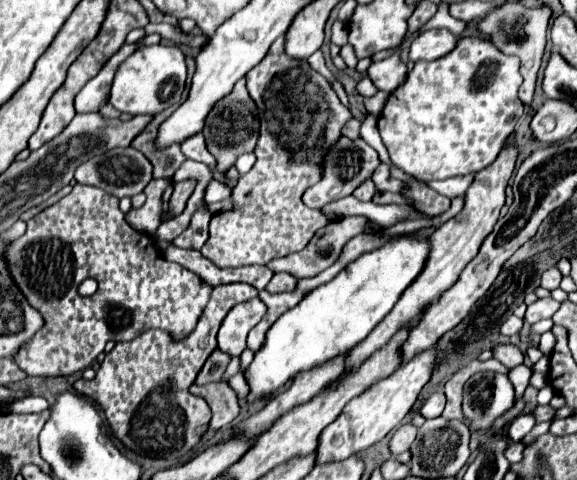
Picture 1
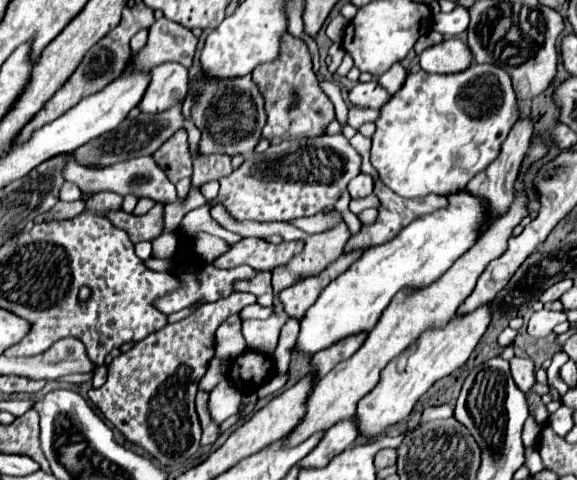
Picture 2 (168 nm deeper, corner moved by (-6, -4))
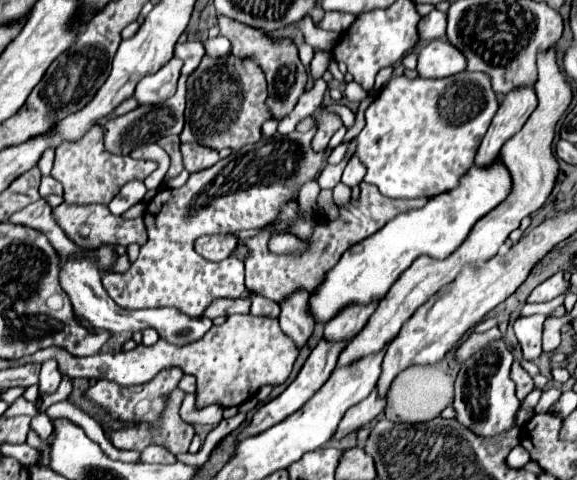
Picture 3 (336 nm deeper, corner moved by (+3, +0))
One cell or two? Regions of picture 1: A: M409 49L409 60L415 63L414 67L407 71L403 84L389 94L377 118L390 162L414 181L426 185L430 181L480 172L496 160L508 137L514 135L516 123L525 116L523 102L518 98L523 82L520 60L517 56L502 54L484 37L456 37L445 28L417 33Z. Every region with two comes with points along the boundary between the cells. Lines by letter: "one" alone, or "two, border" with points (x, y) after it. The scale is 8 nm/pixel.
A: two, border (460, 37), (453, 49), (445, 55), (437, 59), (414, 62)

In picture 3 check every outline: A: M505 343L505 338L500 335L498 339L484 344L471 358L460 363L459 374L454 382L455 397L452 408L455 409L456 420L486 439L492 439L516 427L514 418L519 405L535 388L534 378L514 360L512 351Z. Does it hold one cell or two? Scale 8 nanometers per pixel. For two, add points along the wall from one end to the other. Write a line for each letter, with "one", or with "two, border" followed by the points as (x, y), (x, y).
A: two, border (515, 360), (511, 365), (509, 375), (515, 385), (515, 395), (520, 401)

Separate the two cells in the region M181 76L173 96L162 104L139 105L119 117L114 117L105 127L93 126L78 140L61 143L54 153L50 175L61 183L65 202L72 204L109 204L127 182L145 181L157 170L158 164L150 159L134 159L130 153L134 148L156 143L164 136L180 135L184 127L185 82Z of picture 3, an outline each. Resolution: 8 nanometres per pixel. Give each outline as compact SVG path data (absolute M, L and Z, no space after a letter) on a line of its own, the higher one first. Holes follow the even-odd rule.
M181 76L179 86L173 96L162 104L139 105L137 109L110 120L104 127L104 146L107 151L119 156L130 155L134 148L156 143L164 136L180 135L184 127L185 82L187 79Z
M93 126L78 140L61 143L54 153L50 175L61 183L65 202L72 204L109 204L127 182L145 181L157 170L158 164L150 159L134 159L130 155L110 154L104 146L104 127Z

